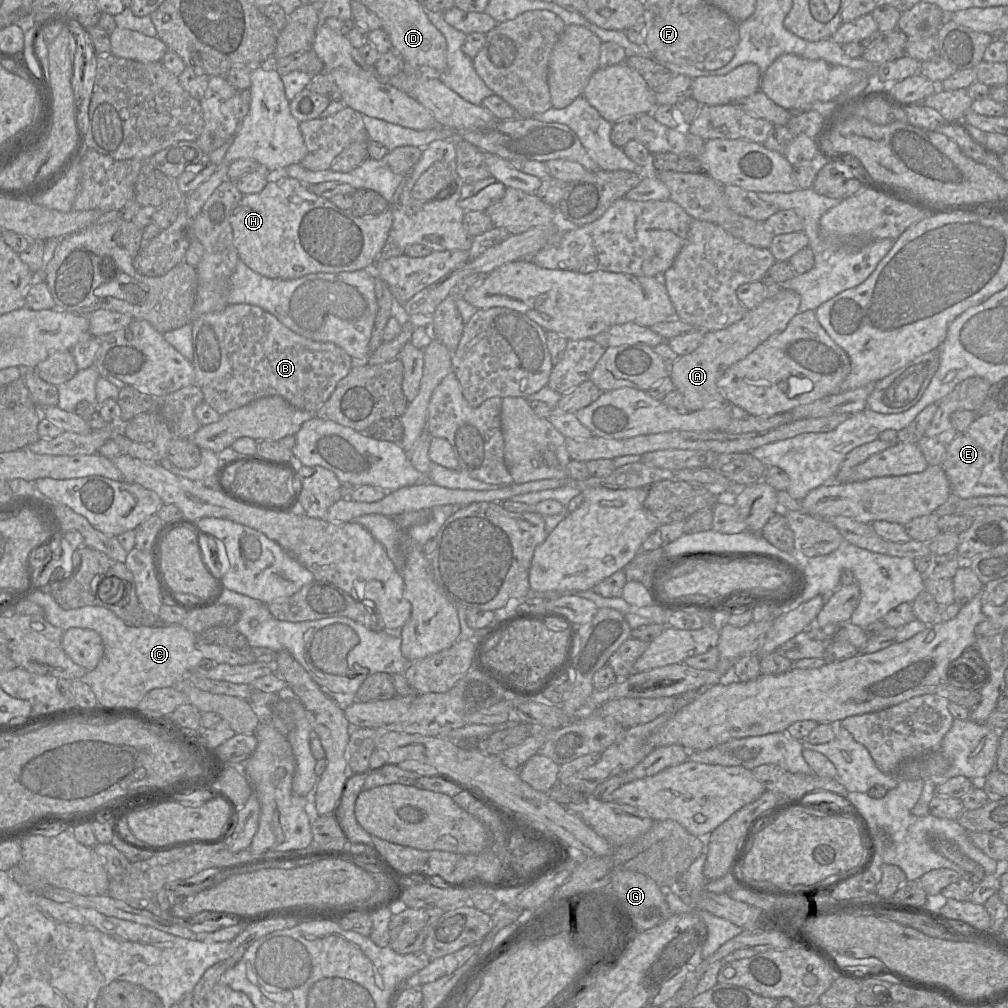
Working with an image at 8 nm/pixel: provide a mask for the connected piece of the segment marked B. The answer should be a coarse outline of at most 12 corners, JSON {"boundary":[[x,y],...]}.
{"boundary":[[255,305],[191,324],[221,416],[268,396],[316,413],[354,365]]}

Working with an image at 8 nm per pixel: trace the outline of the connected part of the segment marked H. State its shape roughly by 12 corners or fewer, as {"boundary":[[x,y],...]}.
{"boundary":[[287,176],[230,212],[241,261],[292,280],[370,269],[393,216]]}

